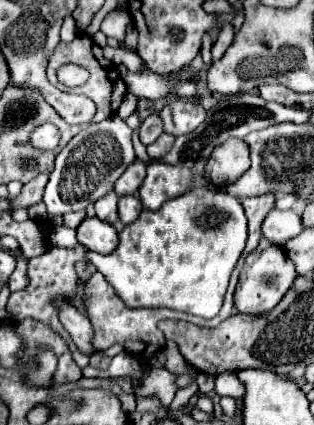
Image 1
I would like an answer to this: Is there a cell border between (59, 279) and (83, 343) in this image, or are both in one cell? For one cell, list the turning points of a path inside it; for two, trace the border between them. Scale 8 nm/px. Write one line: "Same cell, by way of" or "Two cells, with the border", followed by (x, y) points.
Two cells, with the border (68, 300), (62, 298), (53, 300), (54, 305), (58, 308), (59, 322), (69, 333), (77, 348), (84, 355), (89, 355)

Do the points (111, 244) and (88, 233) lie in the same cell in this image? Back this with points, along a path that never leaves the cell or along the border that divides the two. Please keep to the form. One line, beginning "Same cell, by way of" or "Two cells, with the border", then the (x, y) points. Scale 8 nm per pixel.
Same cell, by way of (97, 241)

